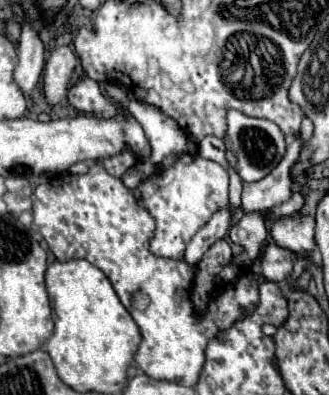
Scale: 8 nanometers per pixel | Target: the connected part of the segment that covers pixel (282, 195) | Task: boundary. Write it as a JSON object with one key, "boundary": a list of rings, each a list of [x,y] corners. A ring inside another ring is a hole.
{"boundary":[[[295,139],[287,147],[285,157],[281,163],[261,181],[255,183],[243,183],[243,211],[245,213],[259,213],[261,217],[271,217],[273,211],[291,197],[291,165],[297,161],[301,149],[301,141]]]}

